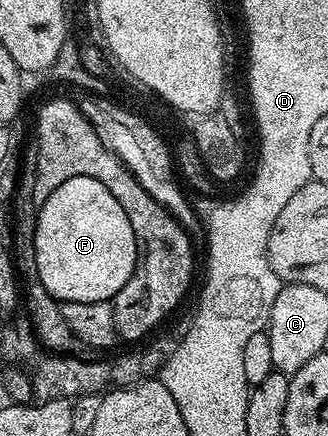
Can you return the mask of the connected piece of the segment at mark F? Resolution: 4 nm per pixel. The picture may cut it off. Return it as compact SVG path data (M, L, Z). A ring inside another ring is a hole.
M71 177L46 199L34 231L35 265L47 293L62 304L103 302L127 285L137 264L137 238L123 213L123 205L111 197L111 189L95 177Z

